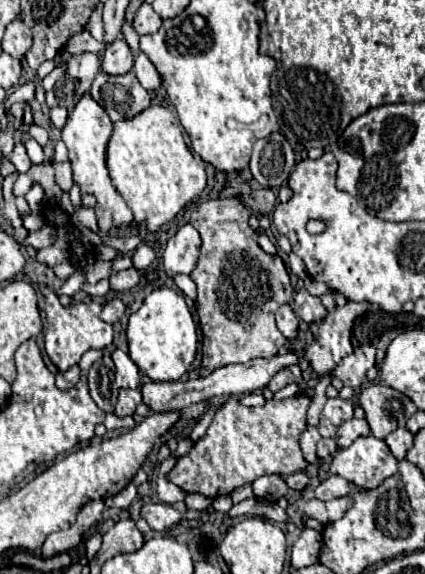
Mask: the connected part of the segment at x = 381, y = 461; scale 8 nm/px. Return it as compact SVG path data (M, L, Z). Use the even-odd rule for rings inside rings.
M367 435L337 451L331 463L331 473L345 477L361 489L375 489L387 477L397 473L397 459L391 455L383 439Z

